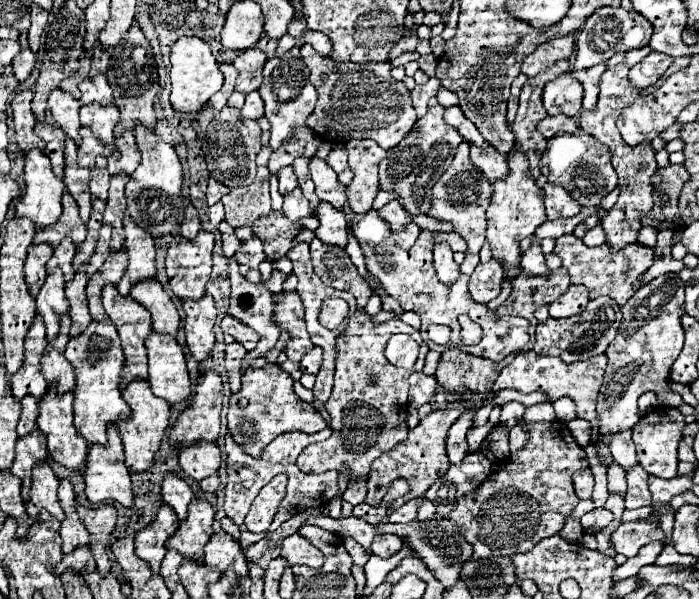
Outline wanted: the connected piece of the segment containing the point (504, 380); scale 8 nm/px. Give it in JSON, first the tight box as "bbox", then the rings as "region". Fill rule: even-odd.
{"bbox":[494,352,606,442],"region":[[[520,352],[500,372],[500,376],[496,378],[494,392],[500,392],[504,388],[512,388],[512,390],[518,390],[518,392],[524,392],[524,394],[542,390],[552,400],[558,400],[562,396],[570,396],[580,406],[580,408],[576,408],[578,418],[584,418],[584,420],[588,420],[592,424],[592,442],[596,442],[596,436],[598,436],[598,416],[596,416],[594,402],[596,402],[598,390],[602,386],[604,368],[606,368],[606,354],[600,354],[600,356],[590,358],[590,360],[584,360],[584,362],[566,364],[566,362],[562,362],[558,358],[552,358],[552,356],[540,356],[536,352]]]}

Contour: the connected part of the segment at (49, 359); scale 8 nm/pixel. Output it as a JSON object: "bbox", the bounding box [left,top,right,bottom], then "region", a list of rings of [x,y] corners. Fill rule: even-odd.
{"bbox":[42,316,76,394],"region":[[[62,316],[60,320],[60,334],[56,338],[56,342],[48,344],[46,354],[42,358],[42,374],[48,380],[48,384],[56,382],[56,394],[64,394],[74,390],[76,382],[74,382],[74,370],[70,366],[70,362],[64,358],[64,348],[68,344],[68,332],[70,332],[70,316]]]}

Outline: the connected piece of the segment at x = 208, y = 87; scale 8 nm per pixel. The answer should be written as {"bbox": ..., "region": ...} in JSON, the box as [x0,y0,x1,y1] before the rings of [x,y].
{"bbox":[170,36,222,112],"region":[[[182,36],[174,42],[170,52],[170,80],[172,80],[172,94],[170,104],[174,110],[180,112],[198,112],[210,96],[214,96],[222,88],[222,72],[218,70],[218,62],[210,52],[208,42],[196,36]]]}

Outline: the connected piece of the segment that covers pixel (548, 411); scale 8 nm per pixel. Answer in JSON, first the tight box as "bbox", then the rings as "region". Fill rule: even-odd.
{"bbox":[524,404,558,422],"region":[[[536,404],[524,412],[524,422],[542,422],[542,420],[558,420],[552,404]]]}

